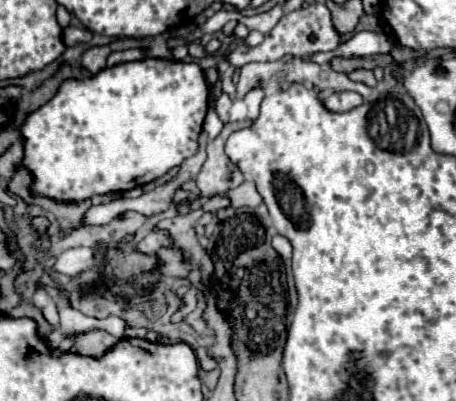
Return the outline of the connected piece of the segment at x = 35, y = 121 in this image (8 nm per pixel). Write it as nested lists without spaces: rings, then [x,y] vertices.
[[[147,58],[147,60],[135,60],[135,62],[123,62],[123,64],[115,64],[111,68],[101,70],[99,74],[91,76],[91,78],[69,78],[65,80],[57,94],[43,106],[39,106],[37,110],[29,112],[23,120],[23,124],[19,126],[19,132],[23,136],[23,158],[19,168],[25,168],[31,172],[33,180],[31,180],[31,194],[33,196],[45,196],[51,198],[55,202],[83,202],[87,198],[93,198],[97,194],[107,194],[107,192],[127,192],[131,188],[143,186],[147,182],[153,182],[155,178],[163,176],[167,170],[171,170],[173,166],[179,166],[185,158],[197,154],[197,146],[199,146],[199,134],[203,130],[203,122],[205,122],[205,102],[209,98],[209,84],[205,80],[205,74],[201,70],[199,64],[195,62],[177,62],[177,60],[163,60],[163,58]]]

